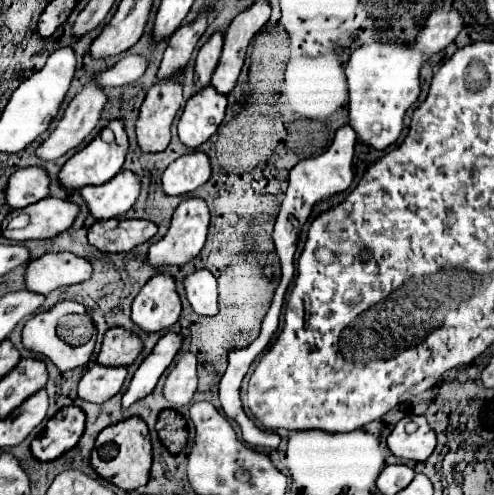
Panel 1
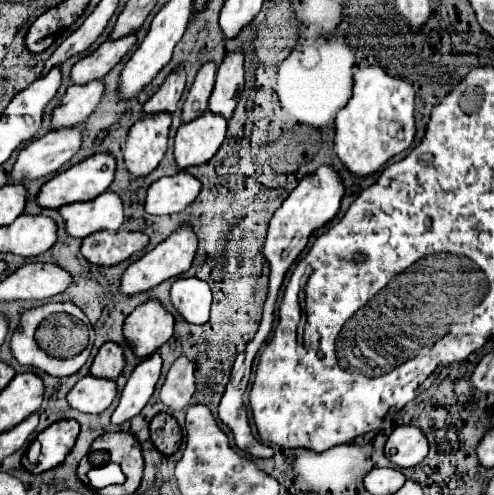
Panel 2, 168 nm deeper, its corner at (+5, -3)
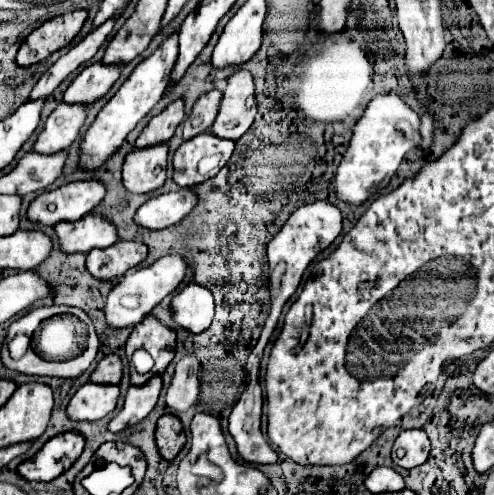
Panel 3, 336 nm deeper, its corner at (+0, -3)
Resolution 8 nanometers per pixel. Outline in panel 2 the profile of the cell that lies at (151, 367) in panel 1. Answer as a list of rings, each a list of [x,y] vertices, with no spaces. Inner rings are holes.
[[[155,352],[137,364],[137,368],[131,372],[131,376],[121,392],[119,406],[115,408],[115,412],[111,416],[113,424],[121,424],[121,422],[137,416],[143,410],[143,406],[149,402],[149,398],[155,390],[155,384],[159,380],[161,362],[163,360],[161,360],[159,352]]]

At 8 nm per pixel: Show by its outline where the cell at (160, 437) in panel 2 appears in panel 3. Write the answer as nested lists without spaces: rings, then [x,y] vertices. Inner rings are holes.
[[[164,414],[156,426],[156,444],[164,460],[174,460],[186,442],[180,418],[174,414]]]

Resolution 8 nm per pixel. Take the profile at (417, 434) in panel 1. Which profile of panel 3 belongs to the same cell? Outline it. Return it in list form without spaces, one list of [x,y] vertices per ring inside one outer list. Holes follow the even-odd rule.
[[[404,430],[394,442],[392,460],[400,468],[416,468],[428,460],[430,440],[424,430]],[[398,450],[402,450],[402,458],[398,458]]]

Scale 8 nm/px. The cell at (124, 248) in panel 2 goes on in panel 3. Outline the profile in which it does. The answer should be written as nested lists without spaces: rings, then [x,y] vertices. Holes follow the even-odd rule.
[[[116,242],[104,250],[92,250],[86,256],[86,268],[98,280],[116,280],[144,262],[146,252],[146,246],[140,242]]]

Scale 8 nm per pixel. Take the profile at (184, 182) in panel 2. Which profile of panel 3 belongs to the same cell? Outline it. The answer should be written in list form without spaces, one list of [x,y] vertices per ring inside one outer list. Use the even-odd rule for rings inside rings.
[[[178,190],[168,192],[156,198],[150,198],[136,214],[134,222],[140,228],[148,230],[164,230],[168,226],[178,224],[184,216],[190,214],[190,210],[196,206],[196,194],[194,190]]]

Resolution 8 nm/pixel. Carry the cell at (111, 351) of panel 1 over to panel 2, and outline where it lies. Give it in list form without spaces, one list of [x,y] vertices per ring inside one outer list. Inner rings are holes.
[[[105,342],[93,364],[91,364],[91,376],[97,376],[97,378],[109,378],[109,380],[115,380],[125,368],[125,356],[123,356],[123,350],[119,344],[115,342]]]

